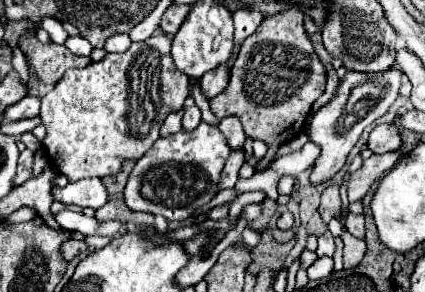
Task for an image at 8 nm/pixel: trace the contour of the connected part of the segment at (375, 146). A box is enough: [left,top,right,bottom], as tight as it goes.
[367,123,403,153]

